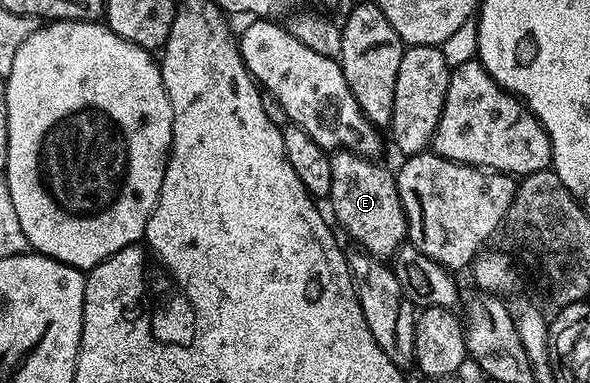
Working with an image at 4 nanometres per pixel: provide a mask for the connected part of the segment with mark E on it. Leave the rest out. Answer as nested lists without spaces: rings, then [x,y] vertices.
[[[335,151],[330,155],[332,189],[328,204],[334,210],[333,222],[346,230],[348,238],[372,257],[390,261],[408,239],[406,214],[400,201],[398,181],[393,170],[381,167],[381,162],[365,159],[355,151]]]

